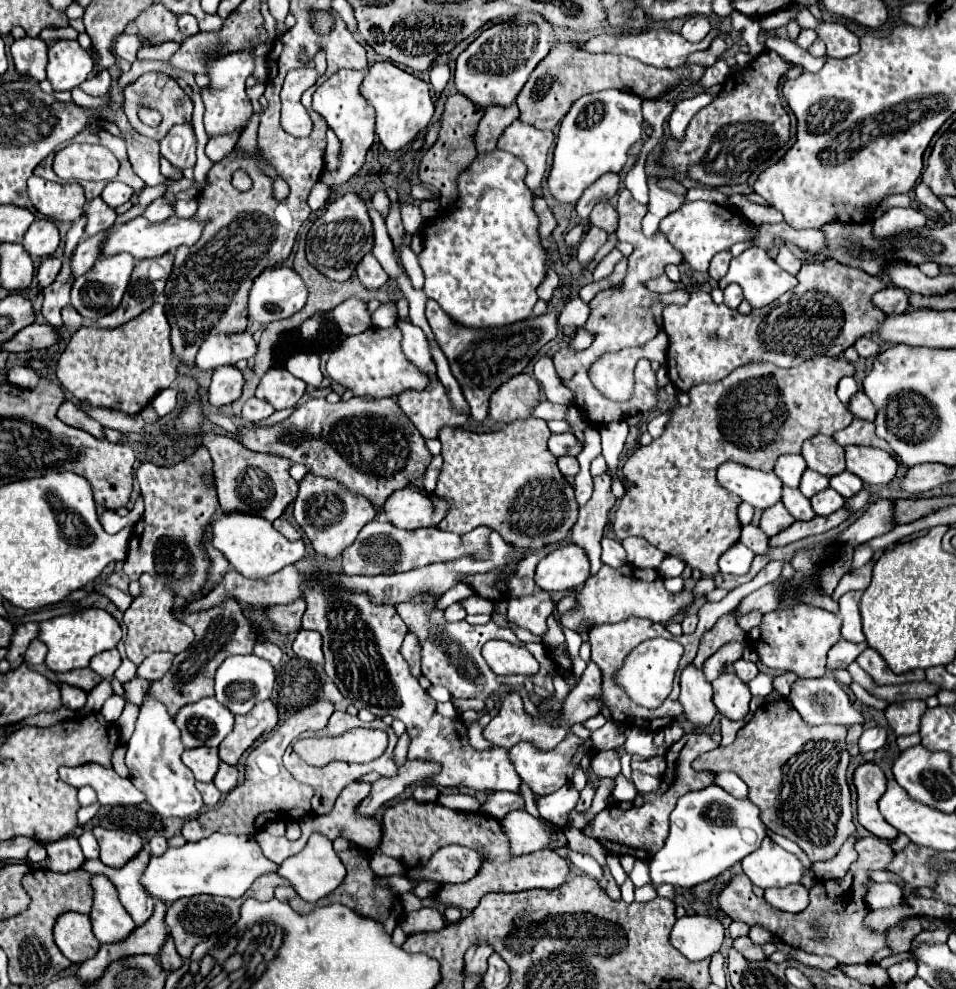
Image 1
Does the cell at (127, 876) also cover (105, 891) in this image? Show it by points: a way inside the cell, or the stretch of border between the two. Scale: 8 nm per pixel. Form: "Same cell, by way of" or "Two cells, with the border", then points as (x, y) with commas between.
Two cells, with the border (92, 875), (105, 875), (109, 878), (113, 886), (117, 888), (118, 897), (123, 908), (127, 910), (129, 916), (138, 927)

